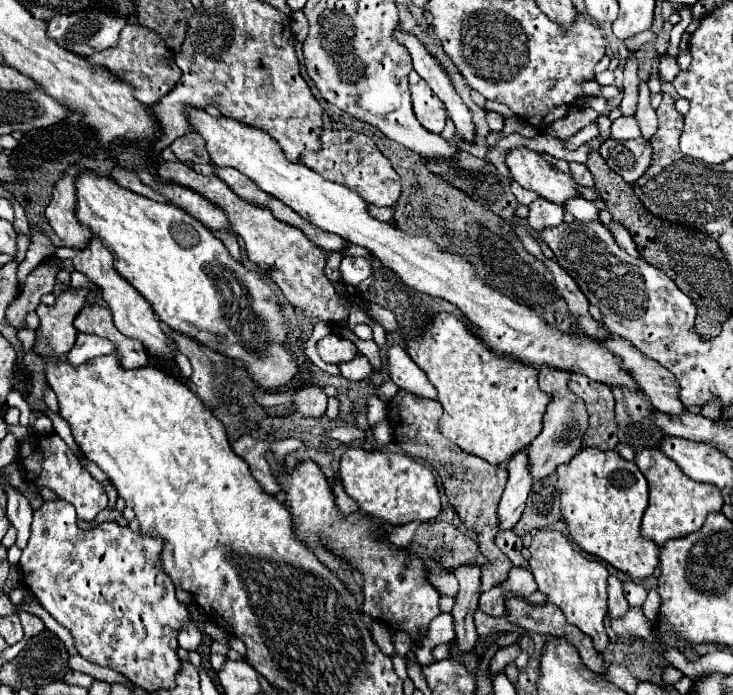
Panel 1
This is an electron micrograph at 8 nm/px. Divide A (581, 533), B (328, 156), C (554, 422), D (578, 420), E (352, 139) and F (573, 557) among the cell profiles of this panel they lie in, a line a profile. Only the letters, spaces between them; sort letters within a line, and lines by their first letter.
A
B E
C D
F

